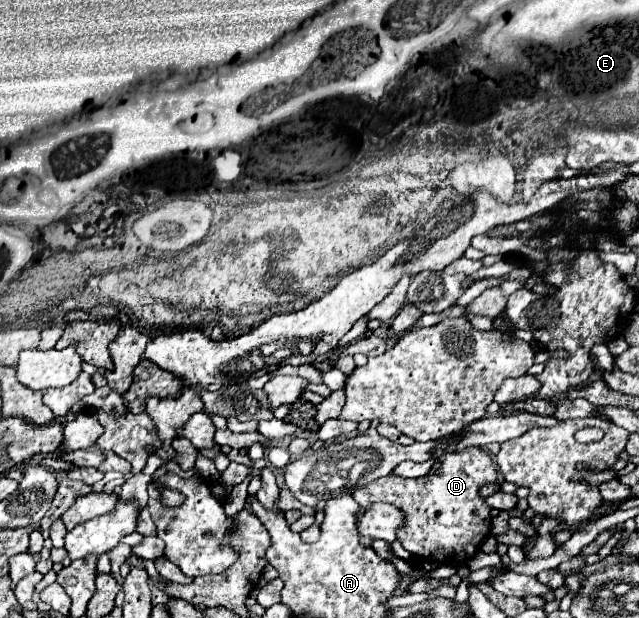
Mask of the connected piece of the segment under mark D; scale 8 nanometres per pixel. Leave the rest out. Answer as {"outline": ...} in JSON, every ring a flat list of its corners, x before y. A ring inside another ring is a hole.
{"outline":[[468,447,458,453,442,455,428,475,418,479,382,477,352,493,367,509,372,503,392,503,406,513,406,525,398,531,398,541,406,551,436,563,458,565,474,557,492,529,488,503,480,495,480,487,496,481,496,465,480,447]]}

